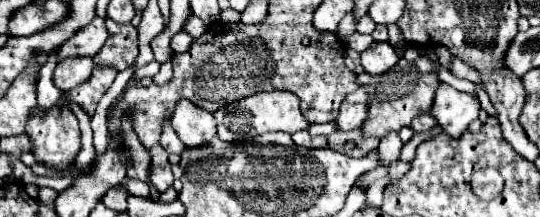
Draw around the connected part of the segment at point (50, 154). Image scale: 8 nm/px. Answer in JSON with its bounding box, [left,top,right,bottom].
[25,104,81,170]

